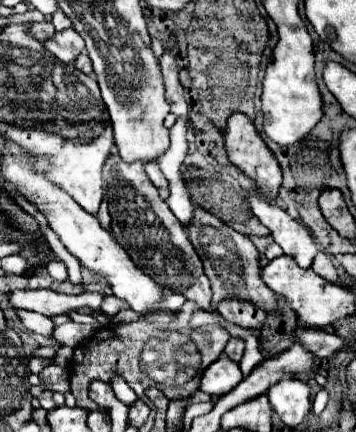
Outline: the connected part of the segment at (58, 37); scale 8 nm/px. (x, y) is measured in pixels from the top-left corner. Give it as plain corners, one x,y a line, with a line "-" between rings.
69,28
69,30
61,30
61,32
55,32
51,38
43,40
43,46
55,54
59,60
63,60
65,64
71,64
79,54
81,50
85,48
81,36

